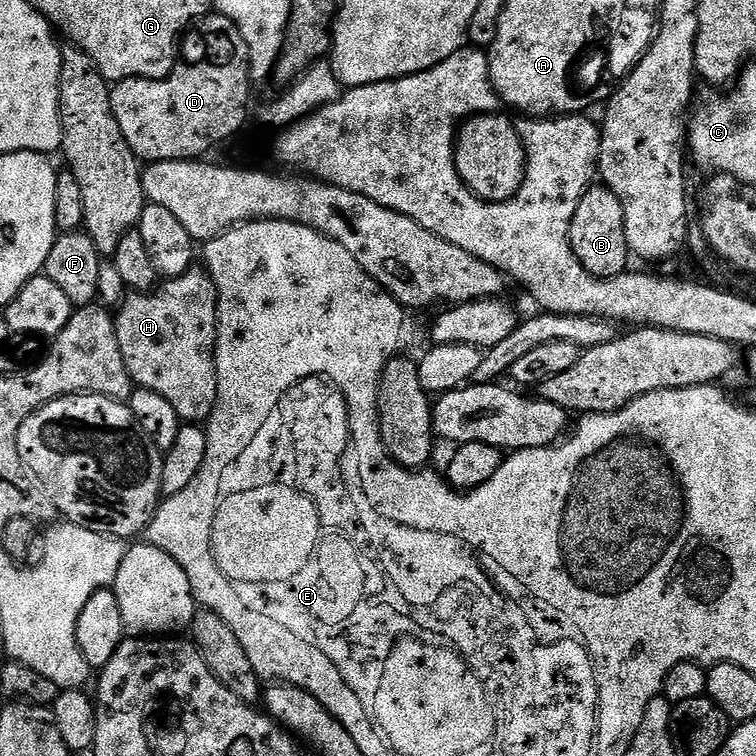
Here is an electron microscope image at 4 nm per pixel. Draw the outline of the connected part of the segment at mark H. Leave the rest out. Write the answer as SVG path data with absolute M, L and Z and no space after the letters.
M196 266L191 270L184 272L181 276L174 276L165 279L163 283L152 289L150 292L138 292L128 294L124 300L124 305L120 308L120 313L115 313L116 333L118 334L118 346L122 350L122 358L126 362L126 370L130 374L133 385L154 390L154 394L162 394L174 410L178 410L181 421L184 422L204 422L211 416L216 399L218 398L218 378L216 377L216 287L211 276L203 267Z

